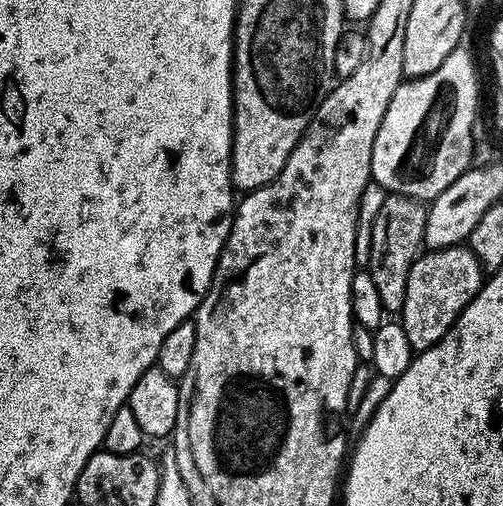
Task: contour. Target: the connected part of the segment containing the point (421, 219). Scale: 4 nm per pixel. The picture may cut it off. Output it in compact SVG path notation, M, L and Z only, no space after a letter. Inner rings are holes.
M389 193L383 201L383 209L379 209L379 217L375 217L367 270L375 281L379 301L385 306L386 312L400 313L403 309L403 297L407 297L407 277L411 273L411 265L422 254L428 216L429 212L422 200L412 199L410 195Z

